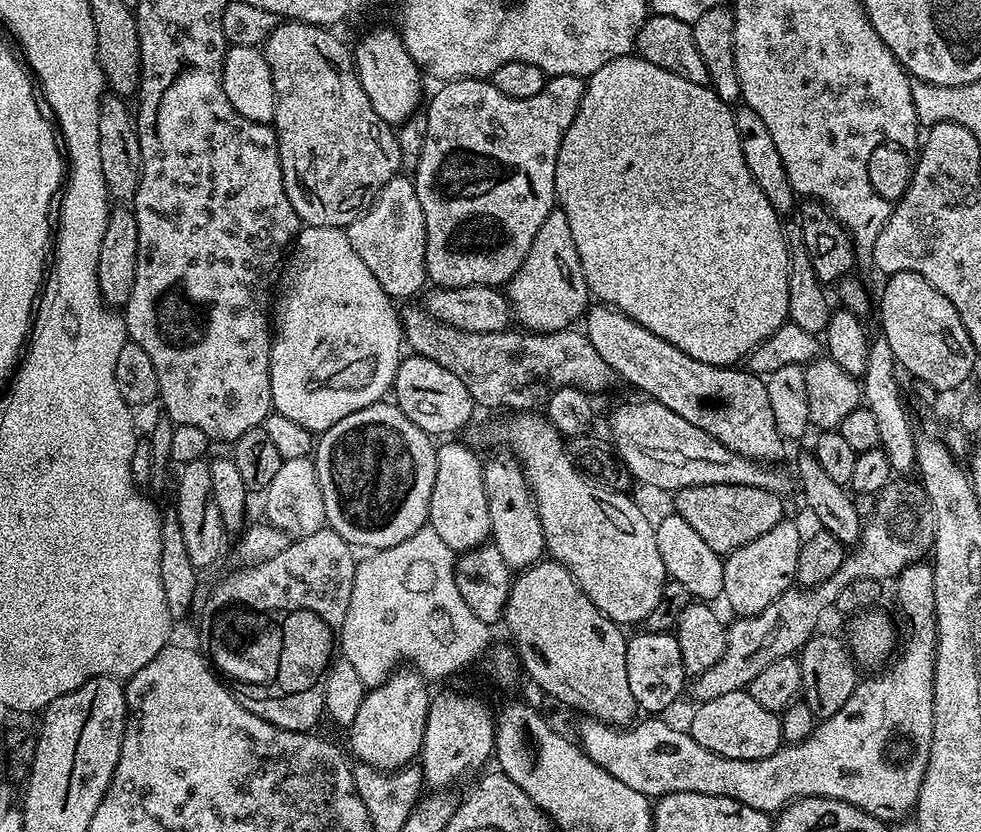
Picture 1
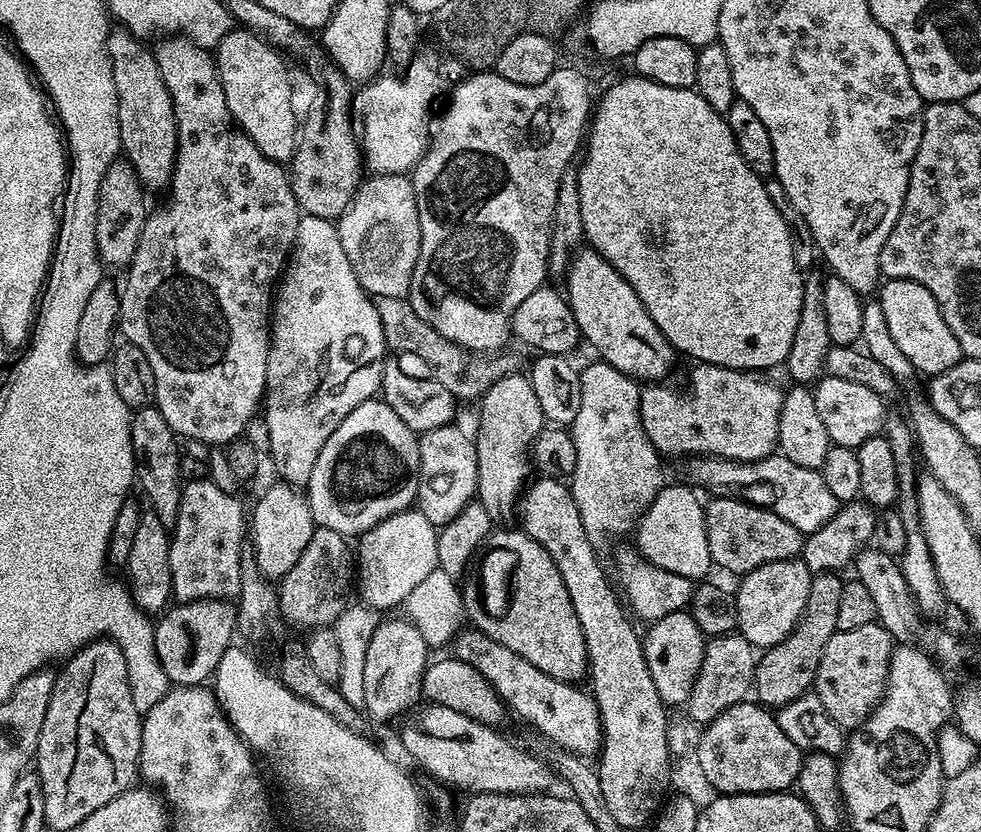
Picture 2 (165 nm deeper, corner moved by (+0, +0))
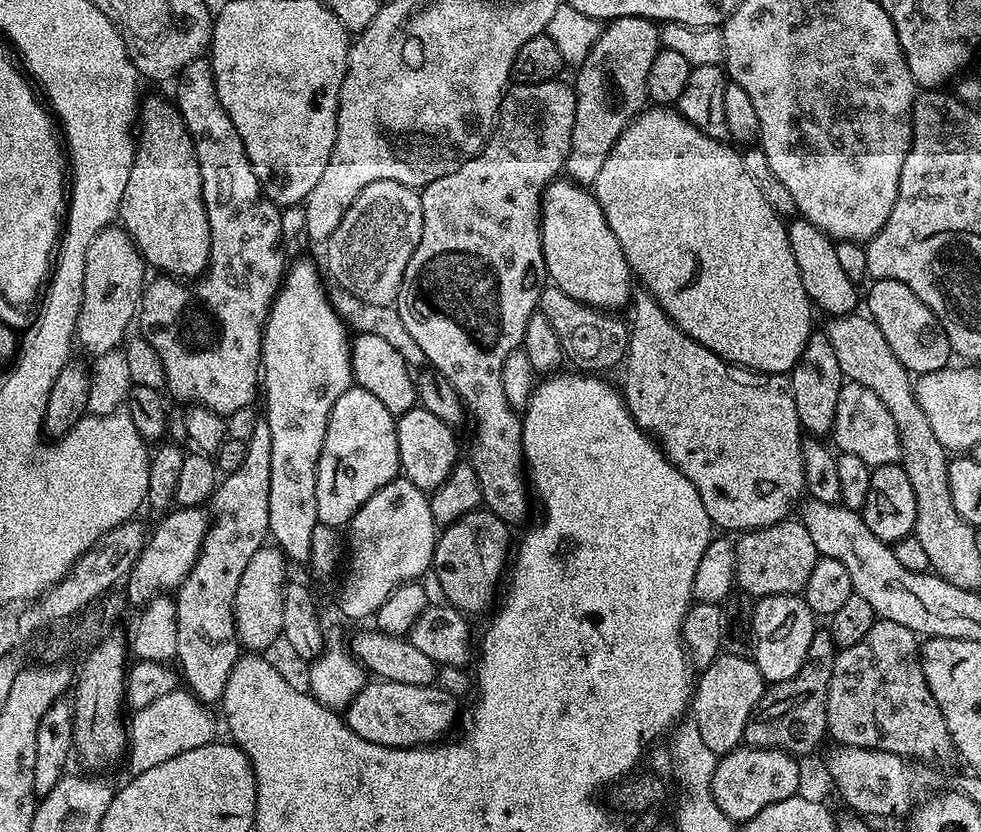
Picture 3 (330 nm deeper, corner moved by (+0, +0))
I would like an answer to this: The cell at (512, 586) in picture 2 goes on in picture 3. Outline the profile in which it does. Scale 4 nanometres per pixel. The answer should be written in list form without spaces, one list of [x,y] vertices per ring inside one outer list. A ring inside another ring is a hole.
[[[481,506],[473,512],[462,514],[462,518],[447,525],[437,535],[431,571],[438,578],[438,582],[442,582],[444,600],[451,607],[465,614],[484,611],[487,613],[493,607],[510,560],[508,532],[509,525]]]

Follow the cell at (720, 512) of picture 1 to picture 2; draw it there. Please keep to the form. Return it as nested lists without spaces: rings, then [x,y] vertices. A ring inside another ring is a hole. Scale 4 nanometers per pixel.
[[[730,496],[712,498],[704,509],[706,542],[710,542],[712,563],[717,569],[743,574],[766,562],[797,559],[804,550],[805,533],[800,532],[786,518],[778,518],[771,508],[759,508]]]

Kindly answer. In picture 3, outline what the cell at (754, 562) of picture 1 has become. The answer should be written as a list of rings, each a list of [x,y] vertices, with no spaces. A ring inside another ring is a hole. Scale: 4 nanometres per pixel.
[[[774,594],[773,596],[762,596],[755,601],[753,616],[750,621],[752,627],[751,639],[754,643],[751,645],[750,652],[756,661],[758,670],[764,675],[768,684],[777,684],[786,682],[802,670],[802,662],[806,662],[806,654],[810,651],[810,642],[818,630],[817,617],[810,610],[810,606],[804,600],[803,595],[797,594]]]

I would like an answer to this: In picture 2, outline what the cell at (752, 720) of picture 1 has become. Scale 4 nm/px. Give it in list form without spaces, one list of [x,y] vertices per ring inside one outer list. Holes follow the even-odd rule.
[[[745,702],[730,706],[730,710],[722,710],[714,722],[703,725],[700,741],[695,741],[696,760],[700,763],[700,772],[704,780],[717,793],[726,796],[750,794],[751,792],[782,792],[791,789],[800,773],[802,753],[786,734],[782,734],[782,726],[778,726],[775,715],[759,702]]]

